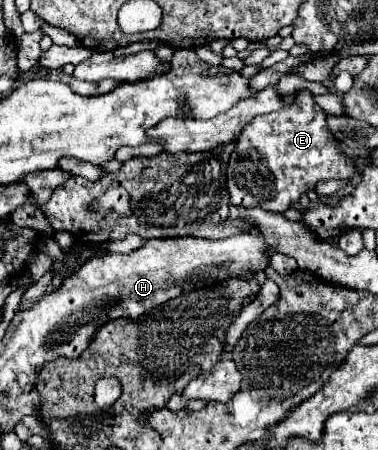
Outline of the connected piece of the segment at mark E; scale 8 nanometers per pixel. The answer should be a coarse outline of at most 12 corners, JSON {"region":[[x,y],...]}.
{"region":[[309,90],[255,116],[227,164],[231,204],[283,214],[359,166]]}

